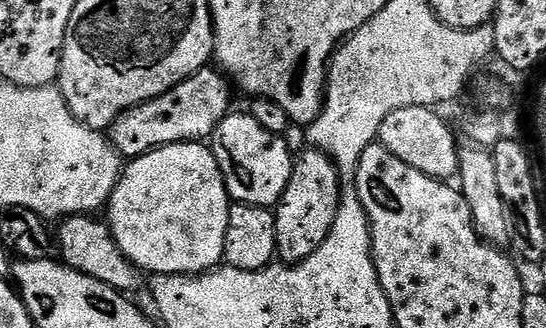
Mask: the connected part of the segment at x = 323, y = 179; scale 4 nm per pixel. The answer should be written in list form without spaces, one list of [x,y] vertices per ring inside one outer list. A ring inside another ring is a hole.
[[[304,149],[295,156],[292,176],[275,208],[276,254],[281,264],[301,263],[326,241],[340,204],[340,173],[331,157],[322,151]]]

